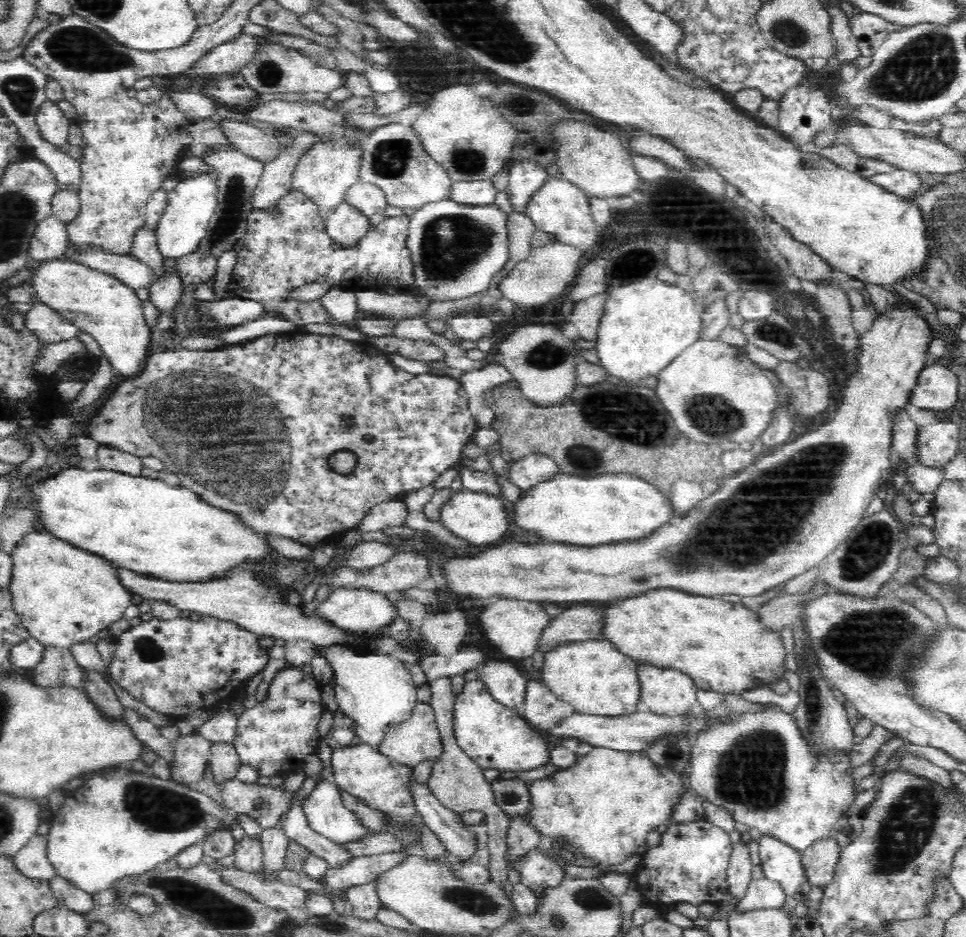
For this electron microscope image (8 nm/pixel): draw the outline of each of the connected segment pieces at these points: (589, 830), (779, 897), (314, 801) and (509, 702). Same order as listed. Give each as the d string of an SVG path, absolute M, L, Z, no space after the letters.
M592 747L567 769L561 769L546 779L529 784L534 808L527 817L543 836L570 839L590 859L602 864L618 865L645 843L649 832L665 829L674 824L675 810L688 796L692 796L691 784L686 772L676 770L667 763L654 762L644 750L620 752Z
M768 878L752 880L744 896L744 902L737 904L738 911L781 908L786 902L786 892L777 881Z
M328 781L320 783L312 791L312 794L305 798L301 807L312 831L332 840L336 845L363 845L368 838L372 838L372 834L375 834L369 828L368 823L364 823L355 811L343 805L340 800L340 793Z
M488 661L479 671L479 679L490 696L509 709L519 710L528 678L508 662Z

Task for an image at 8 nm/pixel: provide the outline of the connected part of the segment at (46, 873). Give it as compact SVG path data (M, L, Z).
M36 834L16 852L16 855L13 855L20 873L32 879L48 882L60 874L48 859L48 842L48 834L46 836Z

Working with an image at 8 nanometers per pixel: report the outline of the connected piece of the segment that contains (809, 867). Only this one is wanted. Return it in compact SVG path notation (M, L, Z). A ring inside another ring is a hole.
M827 836L816 840L803 851L804 869L810 879L810 885L823 887L832 880L842 850L836 838Z

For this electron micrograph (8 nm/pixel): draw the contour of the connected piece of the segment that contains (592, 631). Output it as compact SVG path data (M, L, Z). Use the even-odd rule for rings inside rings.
M578 605L562 611L544 629L539 647L545 651L565 643L600 640L607 624L607 611L600 606Z

